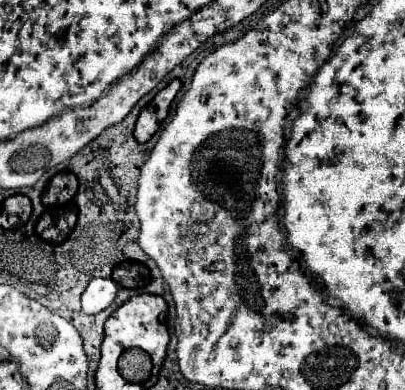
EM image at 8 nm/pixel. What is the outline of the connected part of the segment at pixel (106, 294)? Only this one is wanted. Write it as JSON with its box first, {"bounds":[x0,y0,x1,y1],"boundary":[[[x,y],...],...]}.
{"bounds":[82,278,118,314],"boundary":[[[92,278],[86,290],[82,292],[82,312],[84,314],[98,314],[106,306],[110,306],[116,298],[118,284],[110,278]]]}

